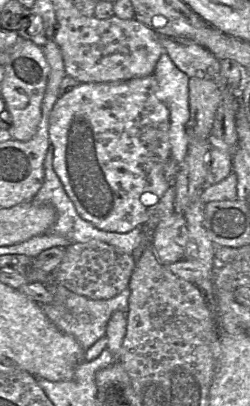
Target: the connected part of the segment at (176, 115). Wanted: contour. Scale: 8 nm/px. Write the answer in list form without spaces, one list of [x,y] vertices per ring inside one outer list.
[[[166,51],[159,57],[153,75],[157,81],[155,95],[169,110],[170,157],[181,164],[189,145],[189,77],[177,68]]]

